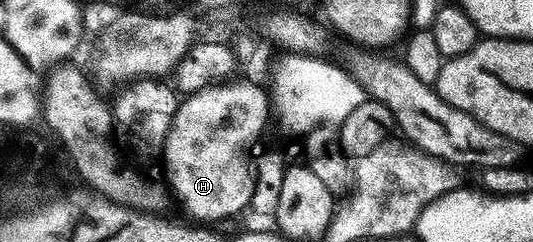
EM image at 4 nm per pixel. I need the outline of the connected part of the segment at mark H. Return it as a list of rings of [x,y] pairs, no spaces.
[[[236,80],[206,86],[196,94],[188,94],[182,99],[177,112],[171,121],[167,135],[163,137],[163,166],[167,169],[166,185],[173,198],[191,219],[199,224],[215,224],[222,218],[231,218],[234,214],[245,211],[251,205],[254,192],[255,167],[253,158],[247,155],[247,149],[259,138],[259,133],[267,126],[267,106],[269,110],[269,94],[262,90],[263,86],[251,81]]]

